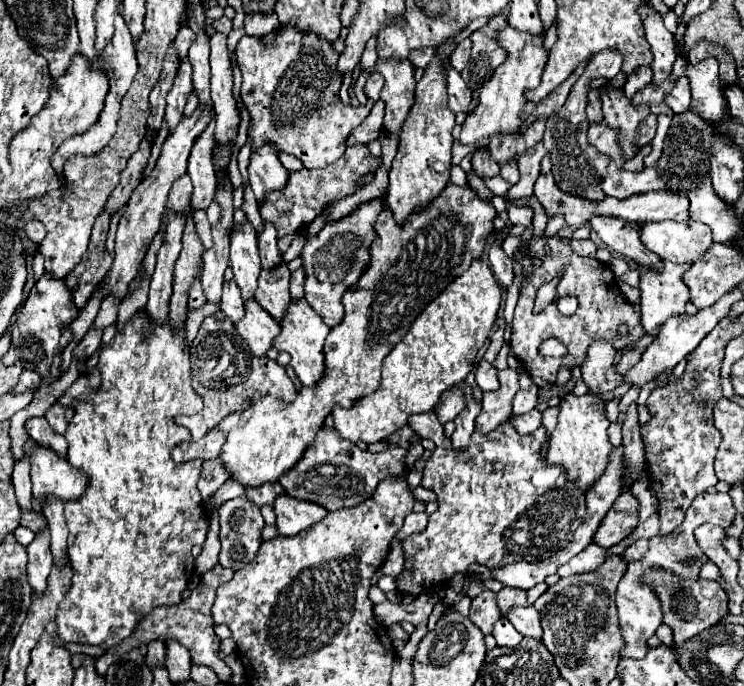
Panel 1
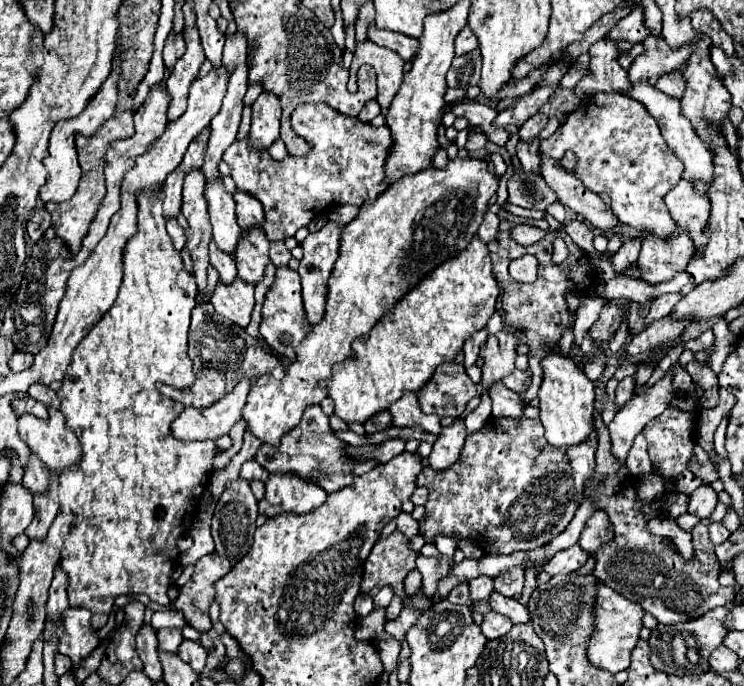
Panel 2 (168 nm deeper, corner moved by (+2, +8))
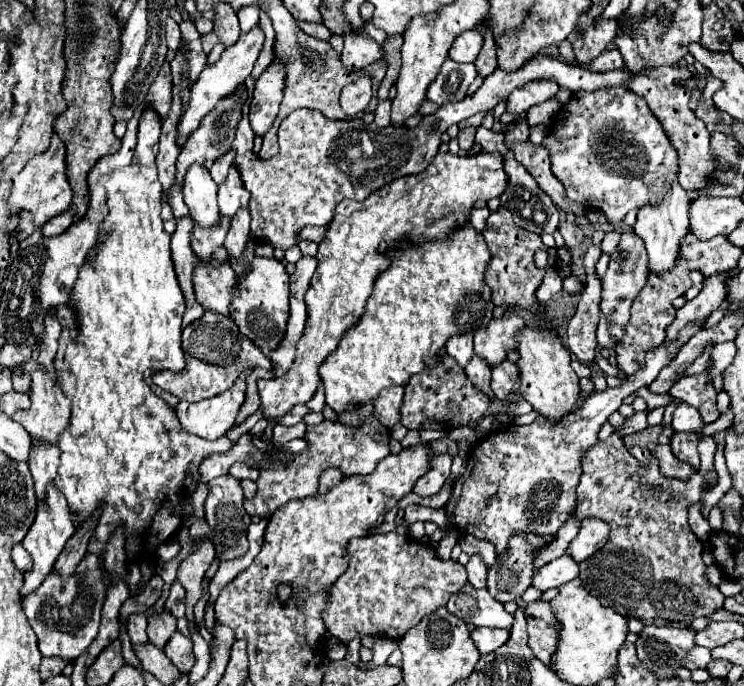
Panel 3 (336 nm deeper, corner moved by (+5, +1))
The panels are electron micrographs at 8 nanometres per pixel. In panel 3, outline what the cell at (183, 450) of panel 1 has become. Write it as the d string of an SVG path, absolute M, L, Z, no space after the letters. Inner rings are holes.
M242 372L232 388L222 392L216 398L200 400L200 402L180 402L176 408L176 416L180 424L190 432L206 440L216 440L224 436L236 418L246 394L246 376L250 372Z

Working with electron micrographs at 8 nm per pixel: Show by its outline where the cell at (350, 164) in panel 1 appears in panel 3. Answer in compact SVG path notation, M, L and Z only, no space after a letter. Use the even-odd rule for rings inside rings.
M536 56L536 60L528 60L528 64L524 64L520 72L512 72L512 76L496 68L490 76L484 78L484 84L472 96L466 96L456 104L440 106L434 114L424 116L416 128L380 128L374 122L366 124L362 118L330 120L316 110L300 108L286 116L286 120L280 124L280 152L268 160L260 160L254 156L254 132L248 118L244 116L238 124L232 148L236 150L234 164L238 166L244 186L250 192L248 208L252 214L254 238L258 242L270 242L274 248L288 250L296 244L296 234L302 226L326 226L332 220L334 208L338 202L342 202L342 198L364 200L374 190L390 184L396 178L424 172L438 152L440 136L452 124L458 124L478 112L490 112L500 100L506 100L512 90L524 86L526 82L542 78L556 80L558 86L572 92L594 92L602 86L622 86L628 80L628 72L590 72L586 68L558 62L550 56Z

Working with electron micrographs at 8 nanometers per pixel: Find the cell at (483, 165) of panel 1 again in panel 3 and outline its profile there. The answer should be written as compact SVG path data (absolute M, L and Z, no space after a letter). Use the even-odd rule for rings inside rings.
M466 126L464 130L460 130L458 134L458 144L462 150L470 150L472 144L474 144L474 134L476 134L476 128L474 126Z

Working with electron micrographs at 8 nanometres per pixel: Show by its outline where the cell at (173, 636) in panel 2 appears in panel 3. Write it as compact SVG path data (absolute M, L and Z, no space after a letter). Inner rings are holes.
M168 610L148 616L148 640L156 648L164 648L174 630L176 630L176 618Z

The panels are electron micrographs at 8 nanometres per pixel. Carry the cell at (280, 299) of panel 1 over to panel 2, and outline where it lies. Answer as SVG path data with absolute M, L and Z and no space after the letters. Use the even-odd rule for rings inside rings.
M251 229L251 233L245 233L241 243L237 245L237 269L239 277L247 283L257 285L263 275L269 259L269 241L263 233L263 229Z

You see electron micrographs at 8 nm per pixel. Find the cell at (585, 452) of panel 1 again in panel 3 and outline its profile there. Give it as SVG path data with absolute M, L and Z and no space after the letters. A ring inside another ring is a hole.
M522 328L520 334L516 334L516 352L518 352L518 372L520 372L520 394L524 400L532 404L532 408L556 422L568 412L574 410L576 400L580 398L580 386L578 376L570 366L570 352L566 350L562 338L554 330L542 330L542 328Z

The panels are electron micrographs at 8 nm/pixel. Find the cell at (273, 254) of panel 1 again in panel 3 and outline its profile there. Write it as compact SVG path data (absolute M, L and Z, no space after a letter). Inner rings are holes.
M230 166L228 178L218 186L218 206L220 206L220 214L222 216L234 216L238 208L248 206L248 198L250 194L246 192L242 180L240 180L240 172L236 166Z

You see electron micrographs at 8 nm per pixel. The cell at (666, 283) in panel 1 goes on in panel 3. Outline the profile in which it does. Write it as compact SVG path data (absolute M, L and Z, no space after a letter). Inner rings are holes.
M672 180L664 200L660 204L652 204L652 206L644 206L638 210L638 220L634 224L634 232L644 240L646 250L648 250L648 260L650 260L650 270L652 272L666 272L670 268L674 268L676 260L678 260L678 244L680 240L688 234L690 224L688 224L688 192L680 186L678 180Z

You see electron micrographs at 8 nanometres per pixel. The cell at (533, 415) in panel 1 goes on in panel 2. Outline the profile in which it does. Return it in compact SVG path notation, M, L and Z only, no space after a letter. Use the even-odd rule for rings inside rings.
M495 383L489 389L489 395L493 399L493 417L495 419L519 419L525 413L523 399L519 393L511 393L503 383Z

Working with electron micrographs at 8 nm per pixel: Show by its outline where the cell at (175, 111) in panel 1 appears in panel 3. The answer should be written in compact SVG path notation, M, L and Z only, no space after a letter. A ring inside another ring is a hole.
M168 18L166 20L166 42L168 42L168 50L178 50L178 44L180 44L180 30L178 30L178 24Z

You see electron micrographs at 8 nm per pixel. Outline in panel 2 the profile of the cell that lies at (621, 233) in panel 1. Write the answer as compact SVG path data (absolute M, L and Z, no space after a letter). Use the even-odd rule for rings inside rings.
M543 155L541 173L547 185L557 193L557 199L571 211L583 215L585 221L589 221L593 227L601 231L609 231L621 225L613 209L605 205L597 193L583 189L583 183L575 175L563 171L555 159Z

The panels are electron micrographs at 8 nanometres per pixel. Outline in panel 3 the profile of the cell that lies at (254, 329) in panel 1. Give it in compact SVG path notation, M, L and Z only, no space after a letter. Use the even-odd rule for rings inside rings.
M198 258L198 266L192 274L192 284L200 306L230 316L228 306L234 294L232 290L236 286L236 272L230 268L228 262L212 266L210 262Z

